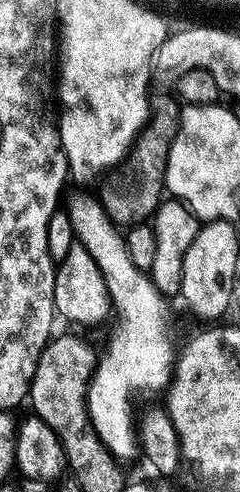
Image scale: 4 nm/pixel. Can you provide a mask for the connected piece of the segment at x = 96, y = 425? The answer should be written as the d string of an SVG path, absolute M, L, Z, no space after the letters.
M77 190L71 200L71 206L68 205L67 211L70 216L70 221L73 223L73 235L78 240L78 243L84 245L85 249L95 258L95 262L99 266L99 270L103 274L103 278L107 282L107 290L109 291L109 299L111 301L111 308L115 315L112 317L111 325L113 324L113 333L109 336L109 341L105 344L105 353L100 353L97 361L97 367L93 369L93 379L89 382L89 421L93 424L93 429L99 434L99 438L107 446L107 450L111 455L116 456L118 461L126 462L139 452L139 432L135 427L133 428L133 395L136 392L157 392L168 389L171 381L175 376L175 361L179 356L178 349L173 349L173 320L169 317L170 301L161 293L153 281L149 279L148 275L139 267L135 266L135 262L131 262L131 254L127 254L127 246L125 245L125 238L122 229L113 223L113 219L105 213L105 208L101 205L100 199L96 195L88 196L88 191Z

